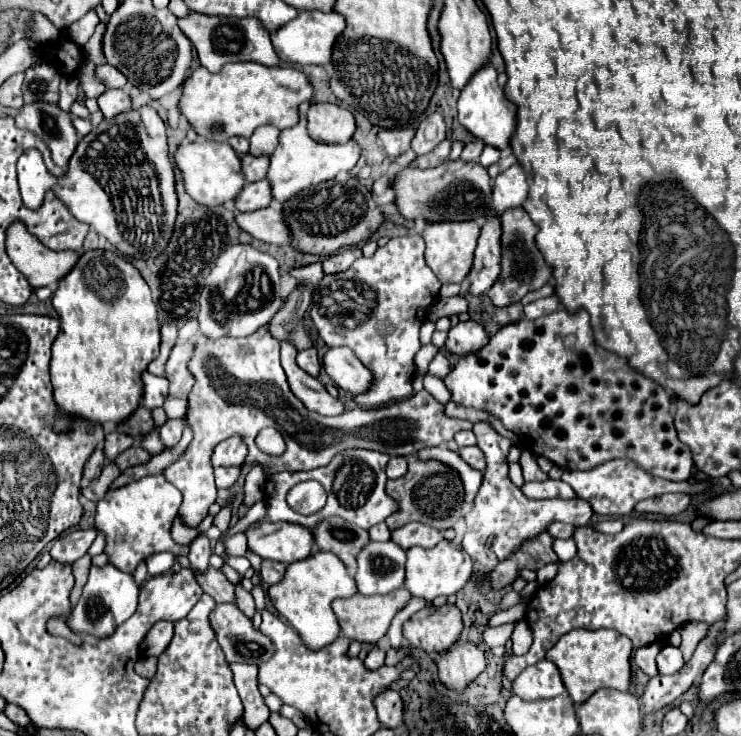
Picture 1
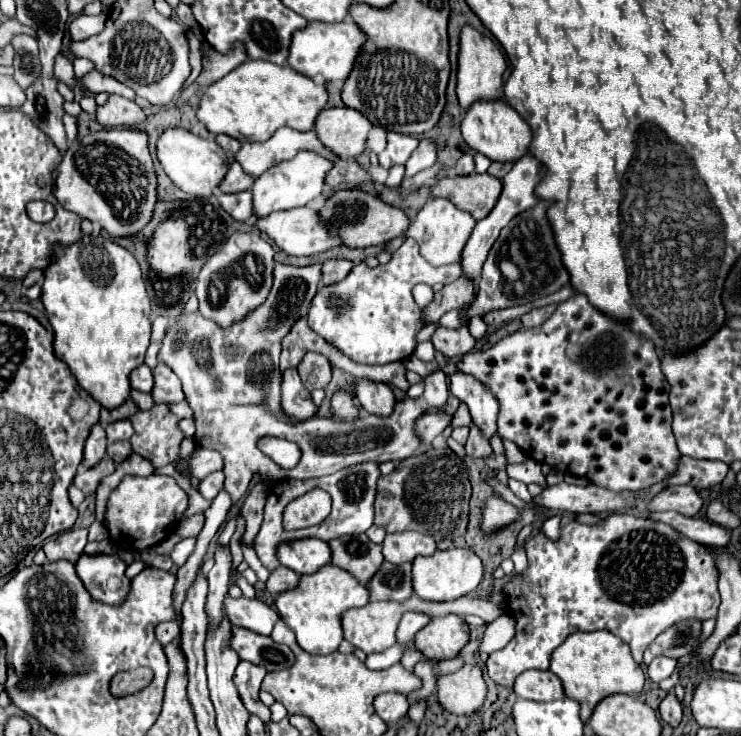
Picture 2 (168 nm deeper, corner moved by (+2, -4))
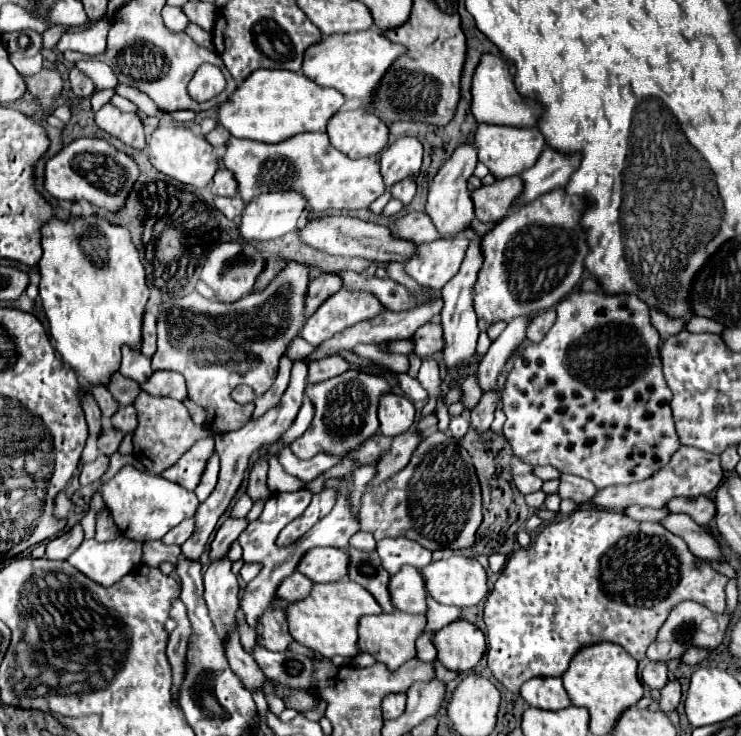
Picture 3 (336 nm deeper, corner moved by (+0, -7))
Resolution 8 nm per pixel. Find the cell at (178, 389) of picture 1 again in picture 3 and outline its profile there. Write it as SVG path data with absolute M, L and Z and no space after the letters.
M153 371L151 379L147 379L147 383L141 383L141 389L157 397L173 397L177 401L187 399L185 379L177 371Z

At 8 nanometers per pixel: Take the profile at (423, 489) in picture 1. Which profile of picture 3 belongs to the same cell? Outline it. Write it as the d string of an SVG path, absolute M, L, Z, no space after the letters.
M427 433L423 437L423 443L419 443L419 447L415 449L415 455L411 455L411 461L405 465L405 469L401 469L379 487L367 487L361 499L359 519L361 531L371 533L375 541L385 537L407 537L431 551L471 547L481 525L481 487L469 453L449 433Z

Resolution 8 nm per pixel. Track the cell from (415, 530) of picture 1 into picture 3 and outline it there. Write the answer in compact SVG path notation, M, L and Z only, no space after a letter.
M381 539L377 543L377 555L389 575L395 575L403 565L423 569L431 563L431 551L409 539Z

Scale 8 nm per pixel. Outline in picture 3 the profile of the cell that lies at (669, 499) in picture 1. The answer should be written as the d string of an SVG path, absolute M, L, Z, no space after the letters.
M705 495L695 499L671 499L667 509L673 513L687 513L699 525L707 525L715 517L715 501Z

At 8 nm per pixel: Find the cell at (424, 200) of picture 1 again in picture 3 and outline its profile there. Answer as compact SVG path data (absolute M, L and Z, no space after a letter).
M519 175L495 181L489 187L479 187L471 193L471 199L475 203L475 217L481 223L501 221L513 211L513 205L521 197L521 193L523 179Z

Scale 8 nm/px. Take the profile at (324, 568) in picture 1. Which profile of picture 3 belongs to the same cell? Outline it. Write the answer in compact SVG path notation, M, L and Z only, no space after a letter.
M349 579L337 581L337 583L321 583L313 585L309 597L303 601L291 603L287 607L287 621L291 637L321 653L325 659L333 659L337 655L353 659L359 653L357 647L357 623L363 615L379 615L381 607L379 603L365 591L359 583L353 583Z

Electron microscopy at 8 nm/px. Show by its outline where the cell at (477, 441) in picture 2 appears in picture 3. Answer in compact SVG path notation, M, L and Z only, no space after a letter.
M485 391L483 397L479 399L479 403L471 409L471 425L483 433L491 427L491 421L493 421L493 411L499 403L501 395L497 391Z

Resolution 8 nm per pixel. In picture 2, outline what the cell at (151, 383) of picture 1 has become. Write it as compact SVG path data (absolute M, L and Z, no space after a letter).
M141 364L139 368L135 368L135 370L131 372L129 380L131 380L131 388L135 388L135 390L139 390L139 392L145 392L145 394L149 394L149 392L153 390L153 384L155 384L151 368L147 368L145 364Z

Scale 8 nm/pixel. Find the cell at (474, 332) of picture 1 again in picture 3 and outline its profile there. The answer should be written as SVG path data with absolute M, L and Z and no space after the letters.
M439 317L431 319L431 323L425 323L423 327L419 327L419 331L415 331L413 335L413 343L415 343L415 353L425 359L431 357L433 353L443 349L443 331L441 331L441 323Z

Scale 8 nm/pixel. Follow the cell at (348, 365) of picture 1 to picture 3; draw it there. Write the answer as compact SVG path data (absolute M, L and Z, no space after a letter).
M387 393L379 401L379 421L383 435L401 435L403 431L409 431L415 421L415 407L407 397Z

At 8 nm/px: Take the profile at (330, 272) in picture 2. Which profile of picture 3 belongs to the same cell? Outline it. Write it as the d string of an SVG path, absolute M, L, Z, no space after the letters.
M317 275L311 279L307 295L305 295L305 319L309 319L323 301L329 299L329 295L337 293L341 289L341 279L337 275Z

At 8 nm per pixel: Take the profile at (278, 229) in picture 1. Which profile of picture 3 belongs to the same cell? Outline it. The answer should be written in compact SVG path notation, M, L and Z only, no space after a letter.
M325 215L319 219L313 219L307 223L307 227L301 231L301 239L319 249L325 251L329 255L343 255L343 257L361 257L373 263L405 263L405 259L411 259L411 255L415 255L417 245L407 241L407 239L399 239L391 235L391 229L373 221L363 221L359 217L349 217L349 215Z

